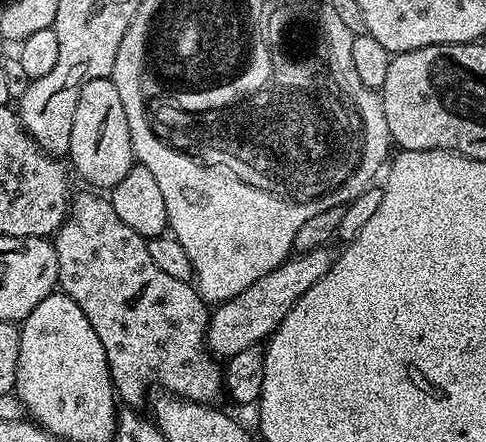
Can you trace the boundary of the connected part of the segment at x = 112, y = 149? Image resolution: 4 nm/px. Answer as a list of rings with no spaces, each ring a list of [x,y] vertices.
[[[111,77],[90,80],[78,92],[78,108],[74,108],[74,128],[70,128],[67,157],[72,158],[71,169],[80,173],[81,180],[100,192],[111,191],[134,165],[126,111],[122,109],[118,88],[114,88]]]

